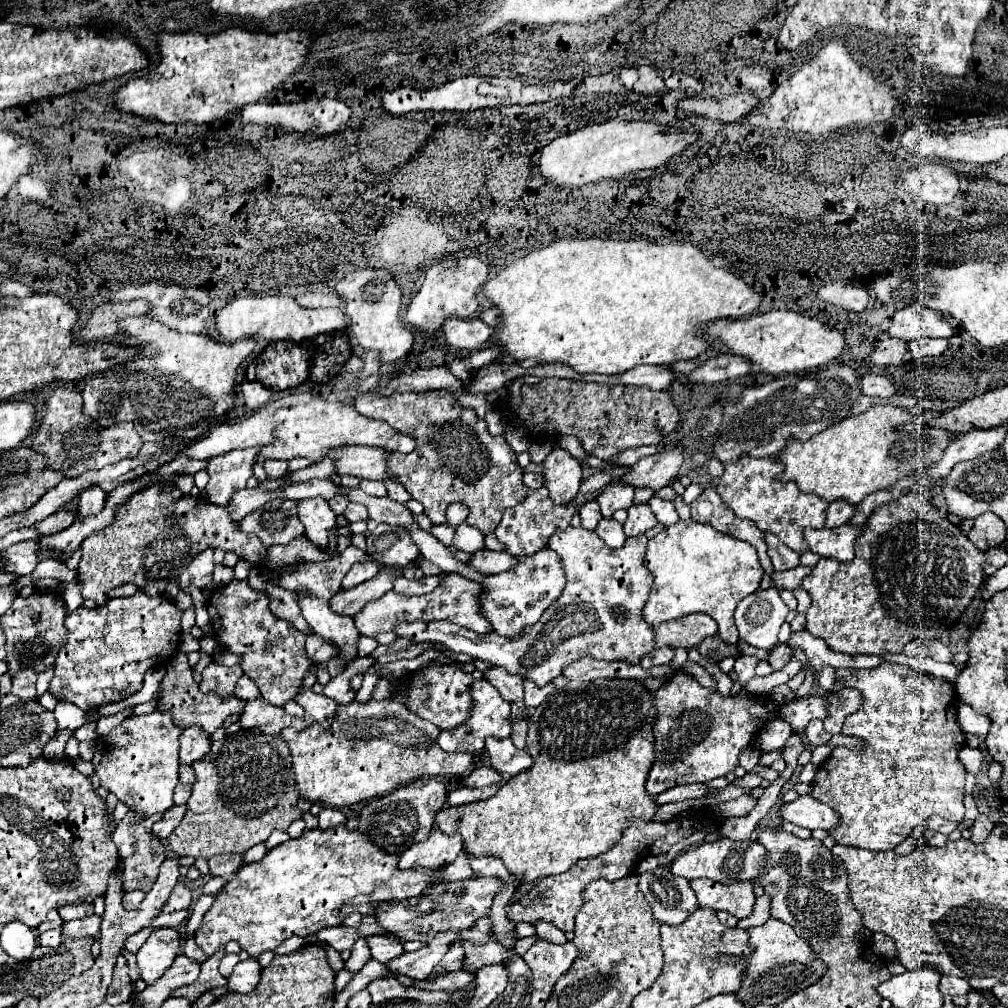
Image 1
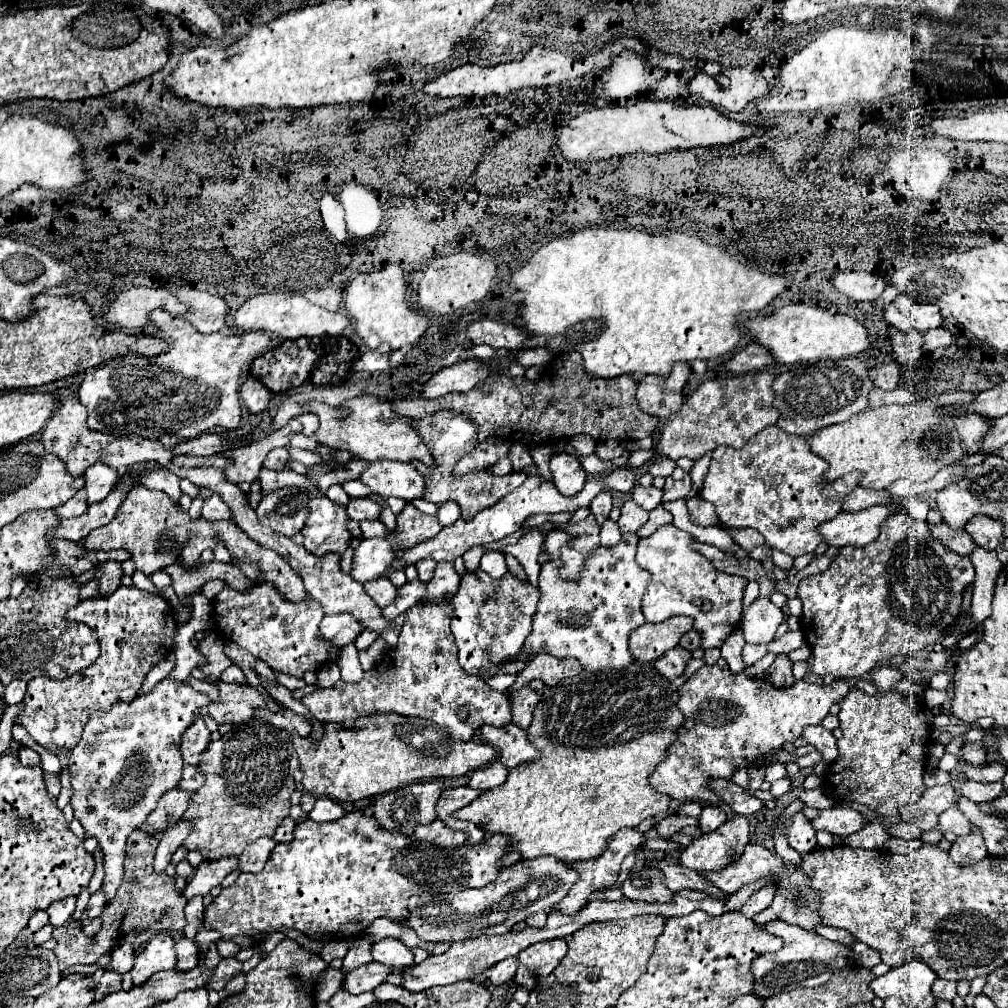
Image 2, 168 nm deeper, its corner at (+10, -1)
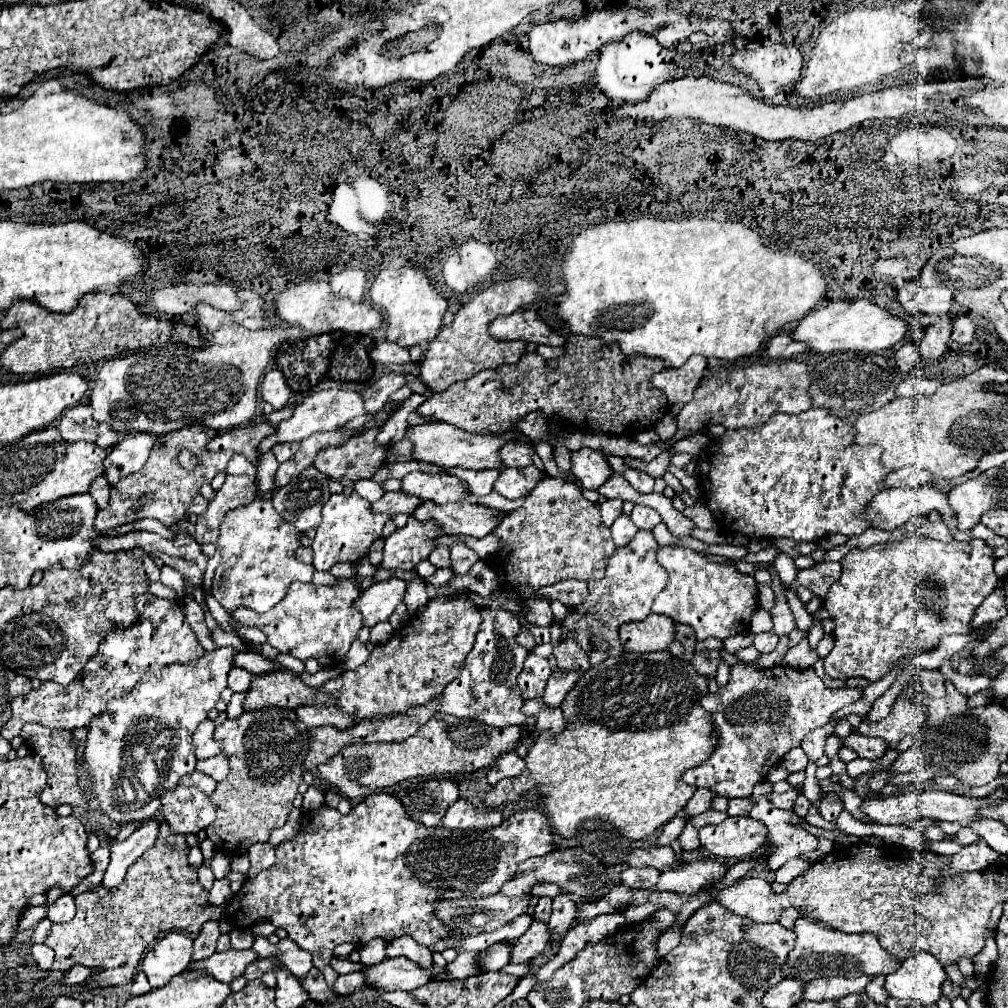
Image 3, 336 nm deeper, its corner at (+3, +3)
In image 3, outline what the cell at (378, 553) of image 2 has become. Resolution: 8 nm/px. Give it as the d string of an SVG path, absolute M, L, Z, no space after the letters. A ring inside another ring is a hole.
M414 516L408 518L408 524L396 530L384 544L384 570L402 568L412 570L418 562L428 560L430 552L436 548L434 540L444 536L438 522L420 522Z

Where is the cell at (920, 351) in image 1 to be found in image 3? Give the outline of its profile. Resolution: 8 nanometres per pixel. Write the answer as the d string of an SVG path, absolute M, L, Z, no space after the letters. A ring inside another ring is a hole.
M960 316L954 322L954 332L952 332L952 342L956 344L970 344L974 340L976 326L968 316Z

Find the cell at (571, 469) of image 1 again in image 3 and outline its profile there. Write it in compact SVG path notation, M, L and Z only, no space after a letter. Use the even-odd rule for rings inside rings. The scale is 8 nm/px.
M582 448L572 452L572 474L580 478L582 488L598 490L614 474L614 470L602 452Z

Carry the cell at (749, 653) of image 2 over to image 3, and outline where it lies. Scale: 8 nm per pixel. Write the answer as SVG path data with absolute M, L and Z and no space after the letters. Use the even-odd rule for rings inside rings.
M764 632L764 634L756 634L754 636L754 646L760 650L760 652L772 652L778 644L780 636L776 636L774 632Z

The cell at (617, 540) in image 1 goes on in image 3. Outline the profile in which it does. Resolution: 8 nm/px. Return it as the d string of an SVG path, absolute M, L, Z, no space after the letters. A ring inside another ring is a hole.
M626 514L618 516L610 530L612 530L612 540L614 540L616 546L624 546L624 544L628 544L628 542L634 538L634 534L638 532L638 528L634 526L634 522L632 522L630 516L626 516Z

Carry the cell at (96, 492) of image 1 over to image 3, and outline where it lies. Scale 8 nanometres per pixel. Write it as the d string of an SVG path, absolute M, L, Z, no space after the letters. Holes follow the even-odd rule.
M148 432L126 434L126 438L118 442L104 460L106 476L110 484L116 484L122 476L140 470L146 464L154 442L156 438Z

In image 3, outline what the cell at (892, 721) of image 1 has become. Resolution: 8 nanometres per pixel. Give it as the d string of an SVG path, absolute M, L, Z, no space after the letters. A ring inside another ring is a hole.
M896 700L888 718L880 722L866 722L866 718L862 718L858 732L862 736L880 736L890 748L894 748L904 736L914 734L924 724L924 720L926 716L920 706L912 704L910 700Z

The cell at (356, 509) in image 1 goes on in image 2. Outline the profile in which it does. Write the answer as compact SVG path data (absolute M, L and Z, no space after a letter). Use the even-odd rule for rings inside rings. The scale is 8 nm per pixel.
M351 498L351 502L347 504L345 510L351 520L363 522L363 520L377 520L381 506L369 498Z

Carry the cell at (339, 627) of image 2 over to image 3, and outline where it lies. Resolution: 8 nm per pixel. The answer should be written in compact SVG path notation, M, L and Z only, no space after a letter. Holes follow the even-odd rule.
M390 578L384 582L372 584L356 602L356 610L362 612L366 626L376 626L378 622L388 620L396 606L404 600L408 582L400 578Z

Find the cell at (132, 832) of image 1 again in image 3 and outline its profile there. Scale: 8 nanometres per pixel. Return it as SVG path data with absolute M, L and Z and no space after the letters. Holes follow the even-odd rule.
M162 826L158 842L146 850L126 872L124 882L116 890L104 890L100 884L98 888L78 894L76 896L76 916L66 924L52 924L50 934L46 938L46 946L50 946L56 952L52 970L68 970L74 964L82 964L88 968L98 968L100 974L86 980L83 987L87 990L98 990L106 986L128 984L140 960L144 958L148 946L154 946L160 942L160 938L168 936L172 930L180 930L186 934L198 934L208 920L220 920L224 914L224 908L212 906L208 902L208 892L198 882L198 872L194 866L188 864L188 844L184 834L174 834L170 826Z

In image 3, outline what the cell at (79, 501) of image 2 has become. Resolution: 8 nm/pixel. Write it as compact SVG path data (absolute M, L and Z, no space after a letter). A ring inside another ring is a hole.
M98 476L94 482L92 482L92 488L90 488L90 494L94 496L94 500L96 500L96 504L100 506L100 508L104 508L104 506L108 506L108 498L110 498L110 482L108 482L108 478L104 478L104 476Z

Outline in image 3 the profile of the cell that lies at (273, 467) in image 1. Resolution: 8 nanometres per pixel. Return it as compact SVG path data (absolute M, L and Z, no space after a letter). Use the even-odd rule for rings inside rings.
M288 442L288 444L280 444L280 446L274 446L272 448L272 452L274 452L274 456L276 456L278 462L290 460L296 454L296 450L298 450L298 444L296 442Z

